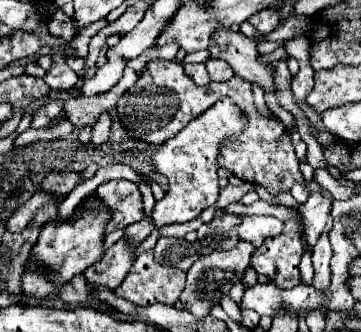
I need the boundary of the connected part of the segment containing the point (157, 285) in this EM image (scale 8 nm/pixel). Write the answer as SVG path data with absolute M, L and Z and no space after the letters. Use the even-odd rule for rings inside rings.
M153 250L143 252L134 262L131 271L114 291L133 305L165 303L175 305L187 275L181 269L161 267L154 259Z

